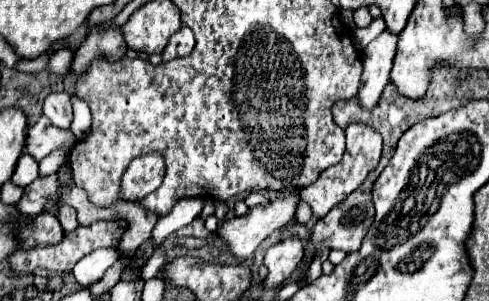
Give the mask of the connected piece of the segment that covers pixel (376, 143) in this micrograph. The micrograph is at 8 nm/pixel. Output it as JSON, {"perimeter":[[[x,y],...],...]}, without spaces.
{"perimeter":[[[352,124],[346,128],[346,150],[344,156],[338,164],[326,168],[318,180],[306,188],[300,190],[300,198],[312,208],[314,218],[322,218],[330,212],[332,206],[336,206],[338,202],[342,202],[350,192],[354,192],[364,178],[368,176],[370,170],[374,170],[380,162],[380,152],[382,152],[382,138],[380,134],[376,134],[376,130],[372,130],[370,126],[364,124]]]}

